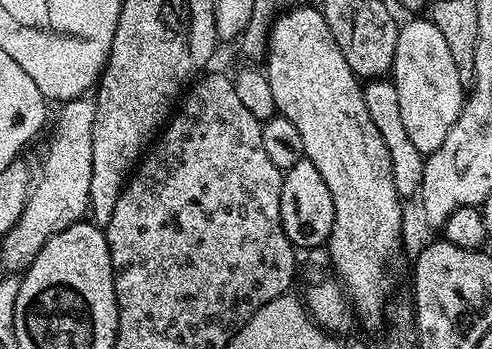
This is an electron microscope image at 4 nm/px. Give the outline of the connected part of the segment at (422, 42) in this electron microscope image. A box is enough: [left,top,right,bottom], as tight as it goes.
[390,17,466,157]

